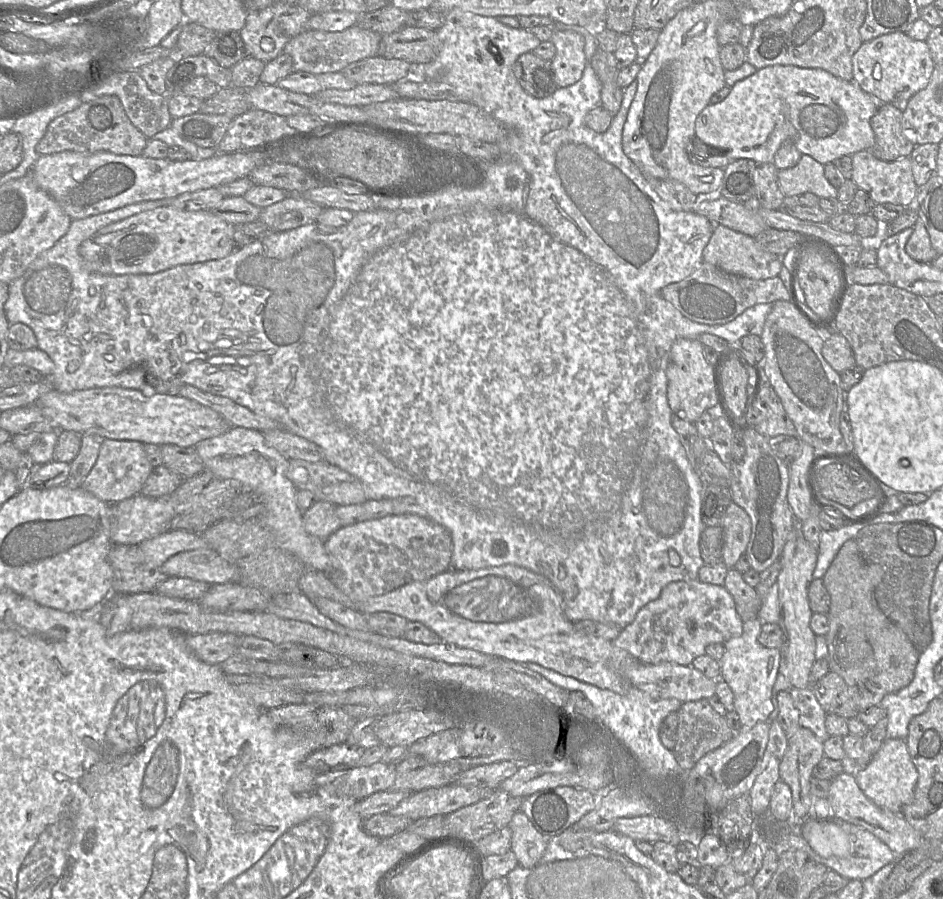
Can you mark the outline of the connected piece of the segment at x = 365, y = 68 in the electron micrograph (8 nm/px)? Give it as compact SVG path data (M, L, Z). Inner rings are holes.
M377 55L351 63L340 72L356 85L394 84L404 80L409 69L410 63L405 60Z

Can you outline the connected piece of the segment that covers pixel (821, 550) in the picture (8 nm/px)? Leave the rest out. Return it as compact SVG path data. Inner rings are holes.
M844 524L836 530L821 531L814 579L823 579L842 545L849 539L855 539L864 526L865 524Z

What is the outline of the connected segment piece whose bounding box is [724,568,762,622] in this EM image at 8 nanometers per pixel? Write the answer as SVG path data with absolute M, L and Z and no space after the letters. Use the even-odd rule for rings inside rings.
M735 568L728 569L724 587L733 597L736 611L743 622L758 618L762 599L756 589L744 581L742 573Z

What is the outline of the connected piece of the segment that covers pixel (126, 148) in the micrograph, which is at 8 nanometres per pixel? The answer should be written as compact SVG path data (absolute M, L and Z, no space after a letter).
M105 95L83 102L76 109L53 119L36 145L36 151L40 156L63 151L88 154L107 151L118 155L139 156L147 142L148 138L127 117L120 99Z

